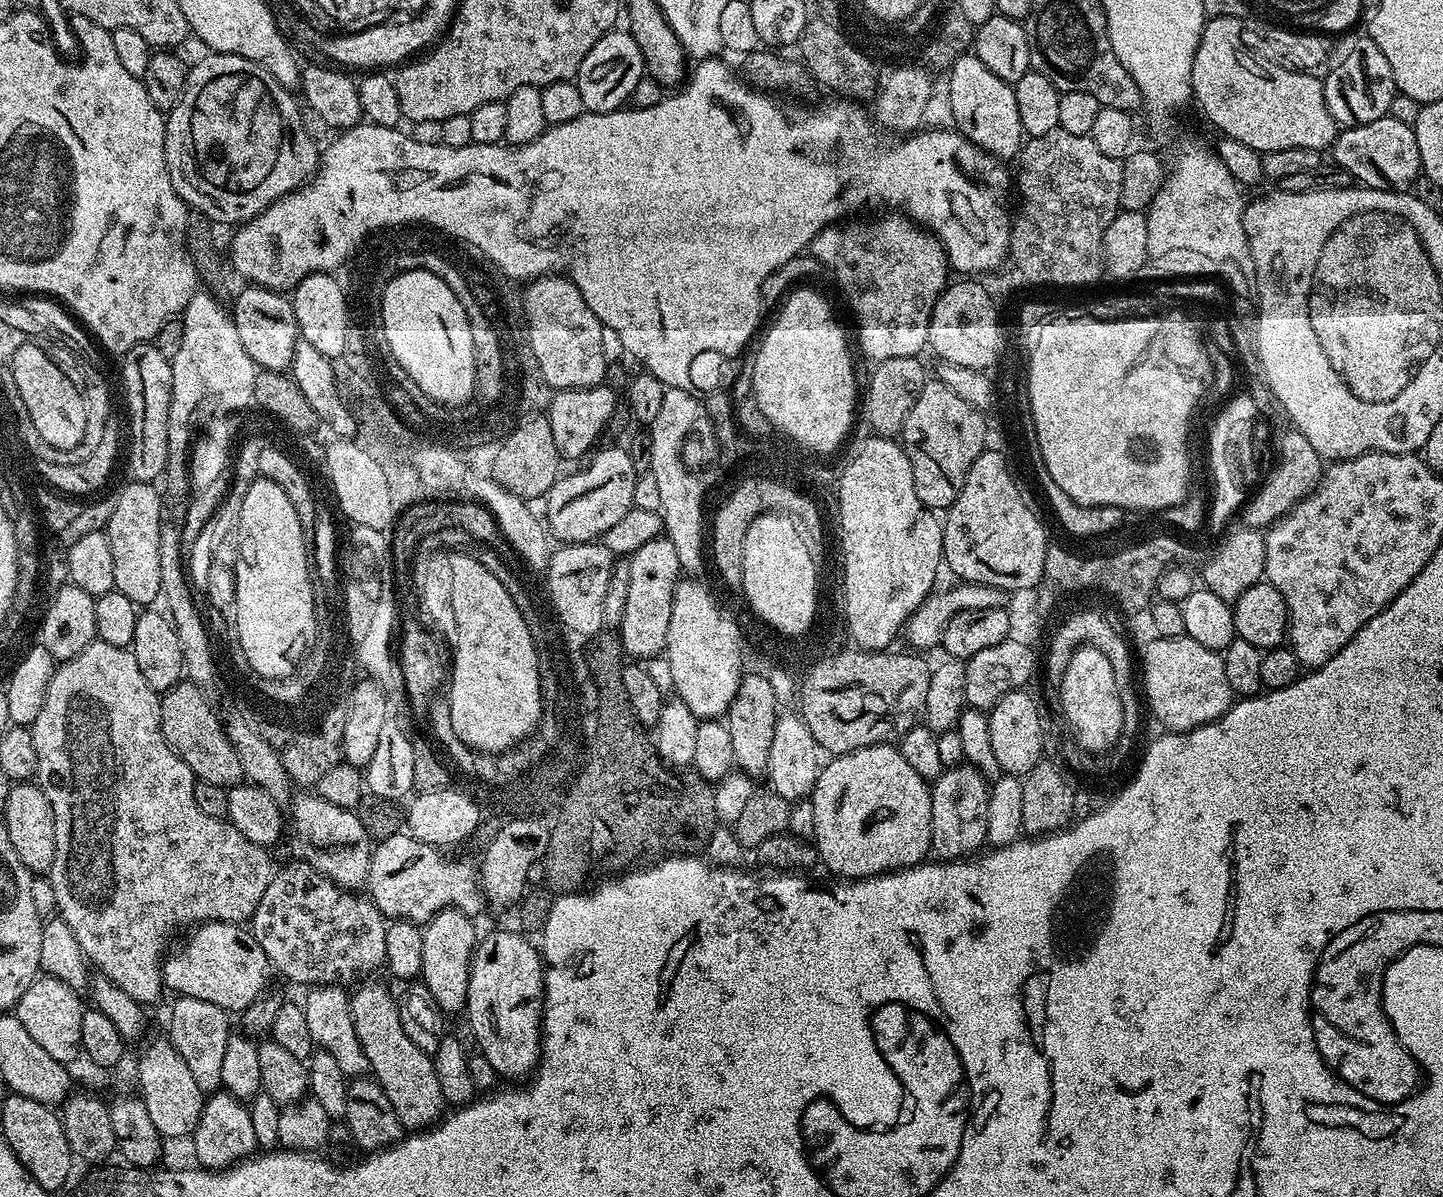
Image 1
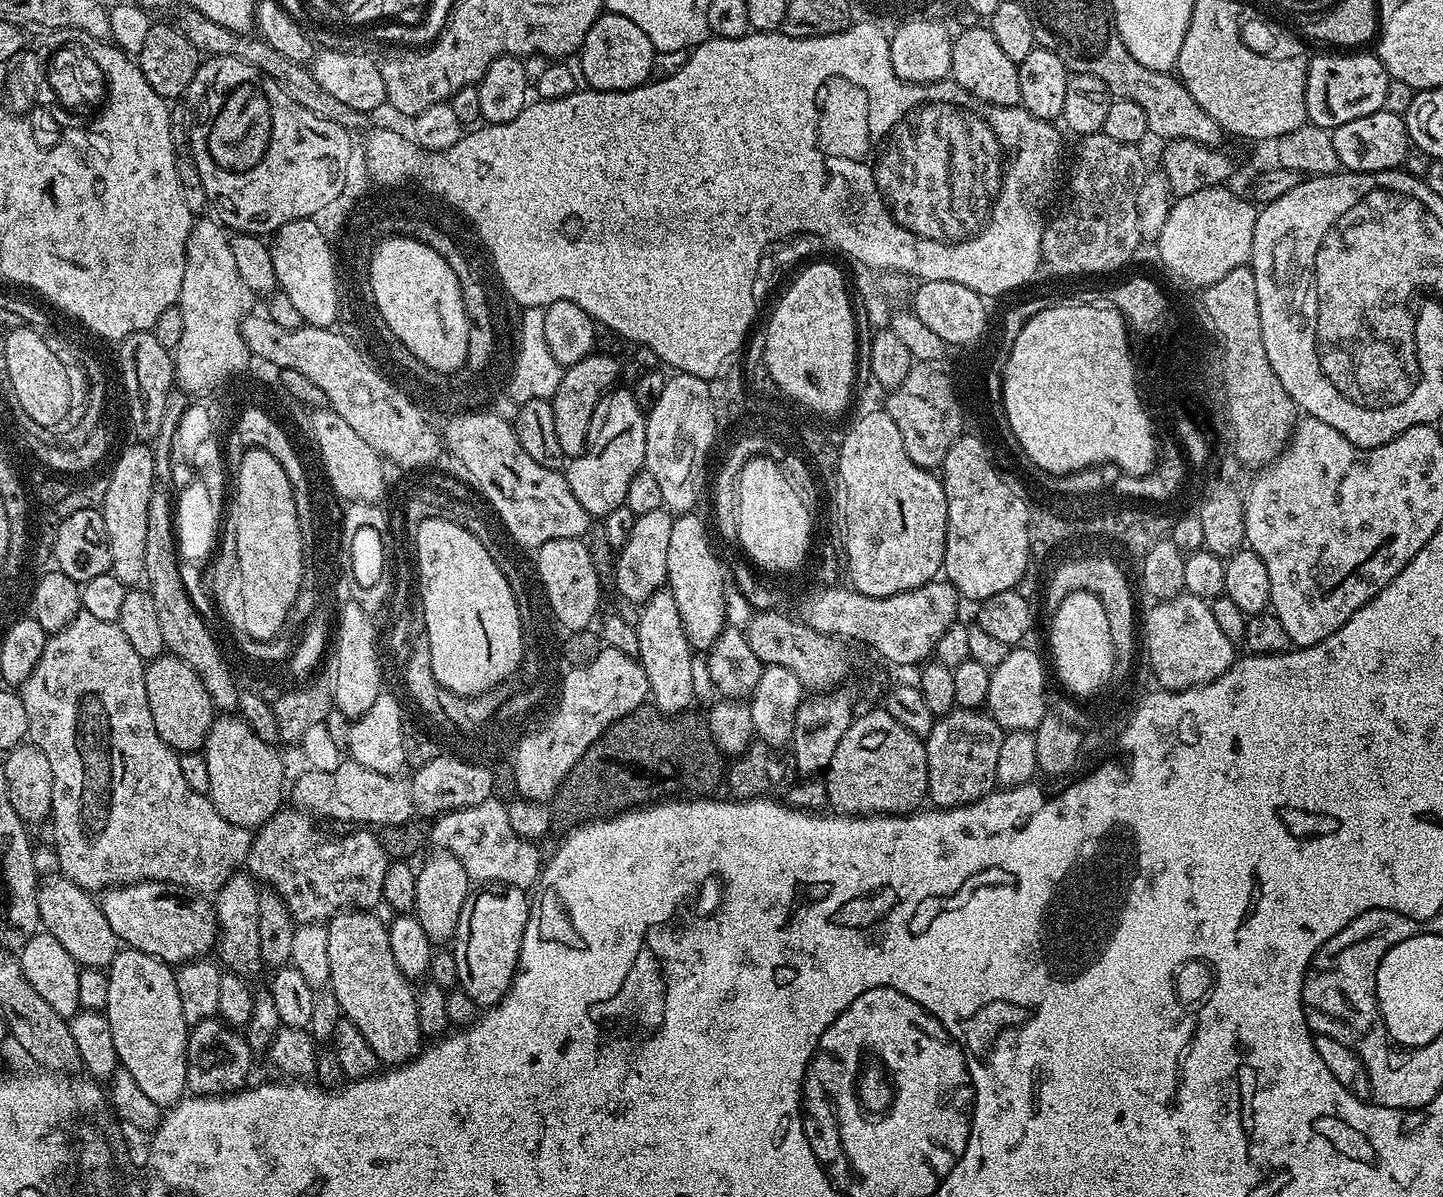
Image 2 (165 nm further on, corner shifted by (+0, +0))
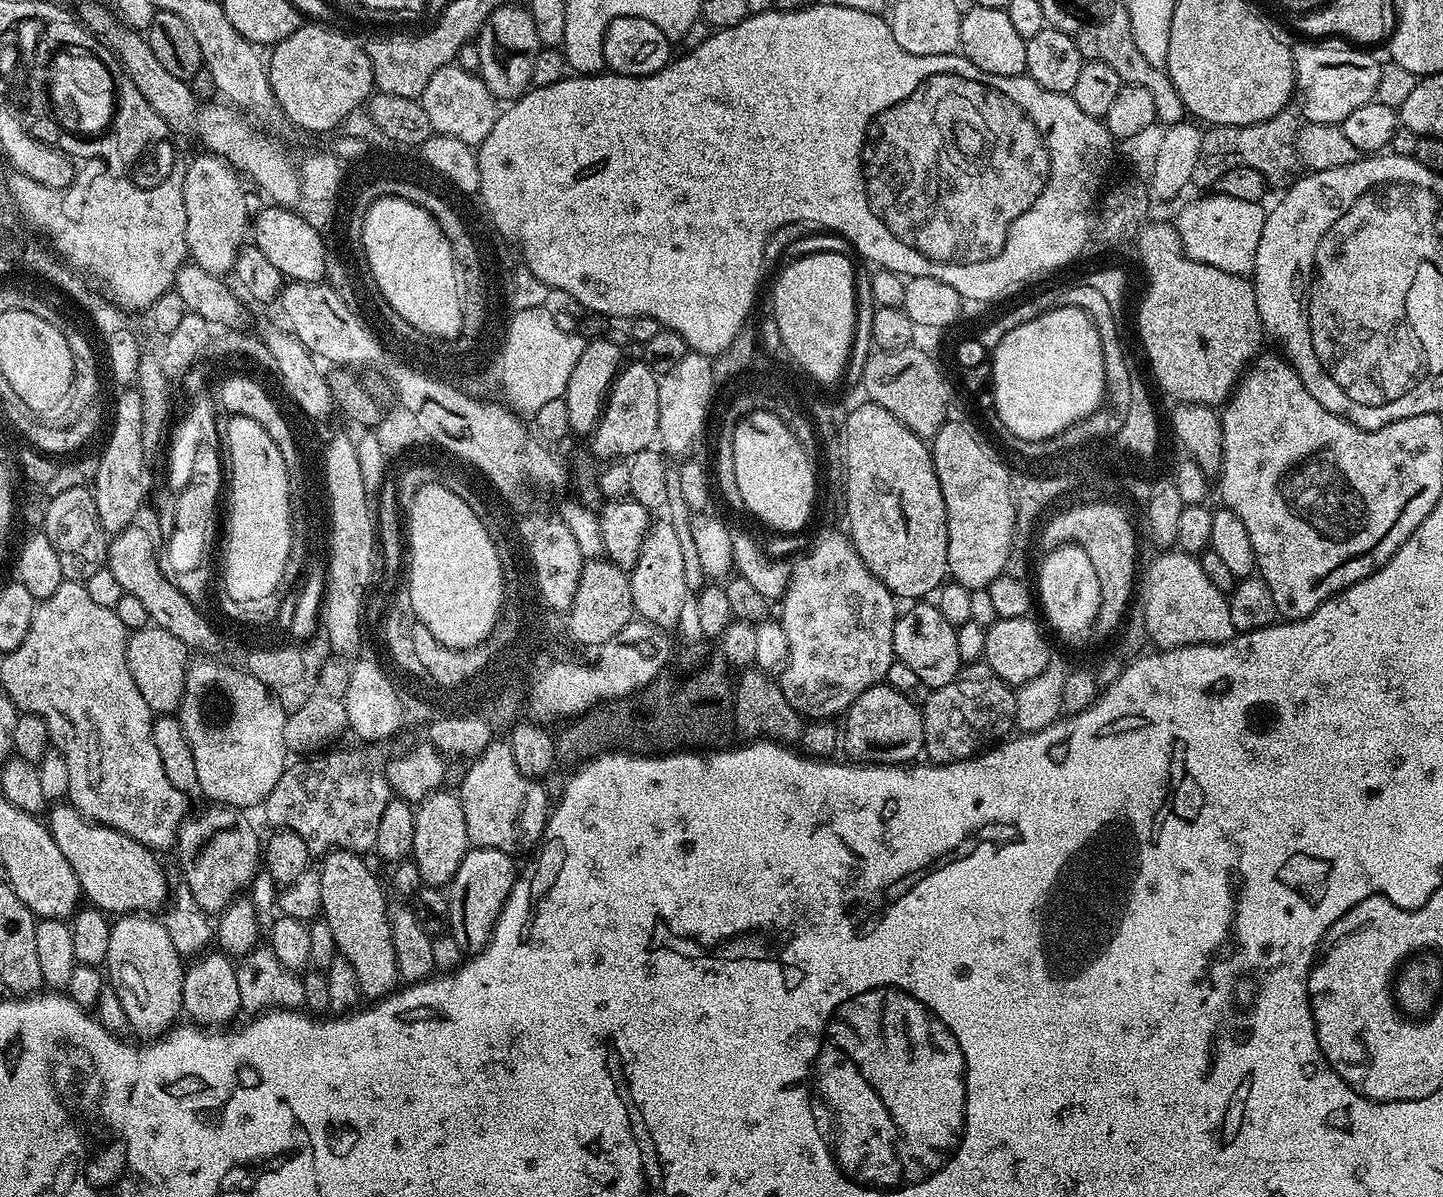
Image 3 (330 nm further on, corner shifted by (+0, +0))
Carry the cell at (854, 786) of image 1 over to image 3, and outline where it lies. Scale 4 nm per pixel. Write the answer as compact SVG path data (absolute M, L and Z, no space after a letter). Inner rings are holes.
M886 682L870 686L870 690L858 694L843 720L842 748L852 755L849 757L853 761L862 764L908 766L923 753L923 711L910 698L898 694L898 690L894 690Z

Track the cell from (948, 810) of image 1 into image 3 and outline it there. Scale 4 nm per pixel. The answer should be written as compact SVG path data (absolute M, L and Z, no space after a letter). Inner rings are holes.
M968 662L961 667L954 682L946 682L946 686L929 691L927 700L923 701L922 711L924 713L923 755L933 764L953 764L959 760L969 760L971 756L993 747L1013 731L1016 723L1016 693L1013 685L998 678L998 674L994 674L994 670L990 670L988 664Z

